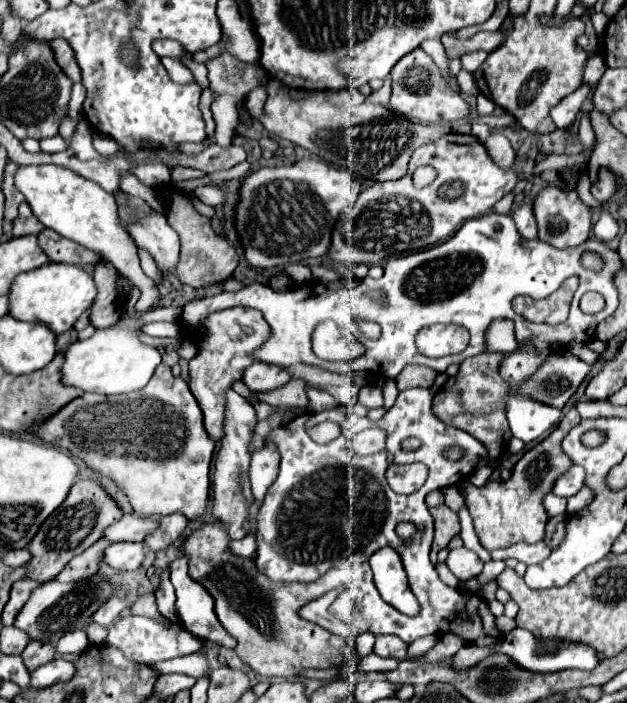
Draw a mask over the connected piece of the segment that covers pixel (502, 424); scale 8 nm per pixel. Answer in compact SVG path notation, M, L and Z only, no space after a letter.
M482 353L478 357L466 359L460 365L458 377L450 377L448 383L434 395L432 411L446 425L462 429L474 435L488 447L488 459L498 459L506 453L506 445L512 439L508 421L506 421L506 387L498 369L502 359L508 353Z

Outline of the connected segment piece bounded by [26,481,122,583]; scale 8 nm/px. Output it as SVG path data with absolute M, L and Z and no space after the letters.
M76 481L68 497L64 499L64 503L42 523L40 531L28 545L28 549L34 555L32 561L26 565L28 577L36 579L38 583L46 583L54 579L72 557L80 555L90 545L94 545L100 539L102 529L112 525L120 517L122 511L116 507L116 503L104 493L104 489L96 481Z

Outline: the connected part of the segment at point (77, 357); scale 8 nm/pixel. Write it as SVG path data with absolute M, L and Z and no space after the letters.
M138 317L138 319L132 319L132 325L116 323L114 327L108 327L108 329L96 329L96 333L92 337L88 337L88 339L72 343L64 351L64 365L60 369L62 385L78 387L82 391L100 393L100 395L122 395L122 393L130 393L130 391L136 391L136 389L144 387L144 383L148 383L148 379L152 377L154 369L160 365L162 357L160 357L156 347L148 347L148 345L142 345L138 341L136 331L142 329L142 325L144 325L144 319Z

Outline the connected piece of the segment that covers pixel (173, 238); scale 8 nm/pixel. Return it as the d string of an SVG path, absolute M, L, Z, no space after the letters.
M156 211L140 217L140 223L130 225L132 239L138 243L138 247L144 247L154 257L164 277L172 283L172 289L176 293L182 293L182 283L176 277L176 265L180 255L178 233L168 225L164 215Z

